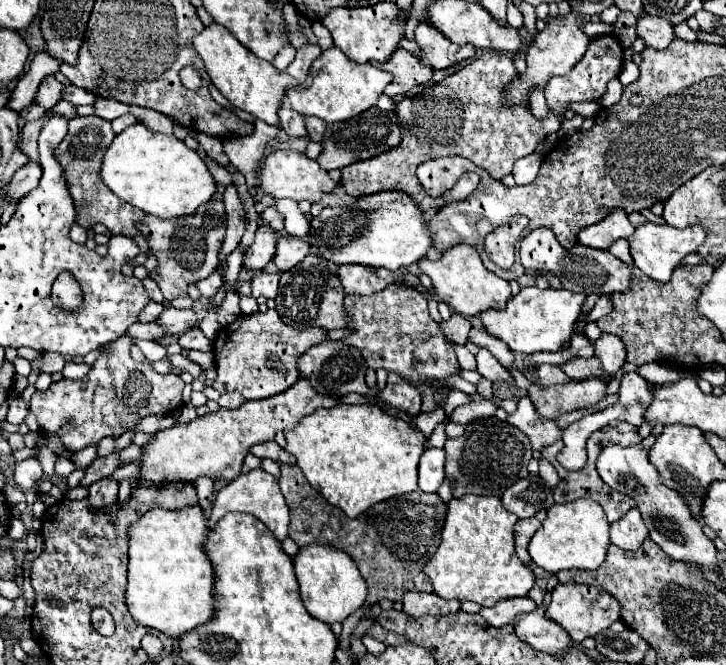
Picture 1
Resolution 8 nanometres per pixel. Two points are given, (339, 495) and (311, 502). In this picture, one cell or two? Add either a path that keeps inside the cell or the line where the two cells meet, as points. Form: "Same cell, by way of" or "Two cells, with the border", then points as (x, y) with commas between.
Two cells, with the border (304, 476), (309, 485), (331, 505), (336, 505), (339, 509), (342, 509), (343, 513), (351, 519), (357, 517)

